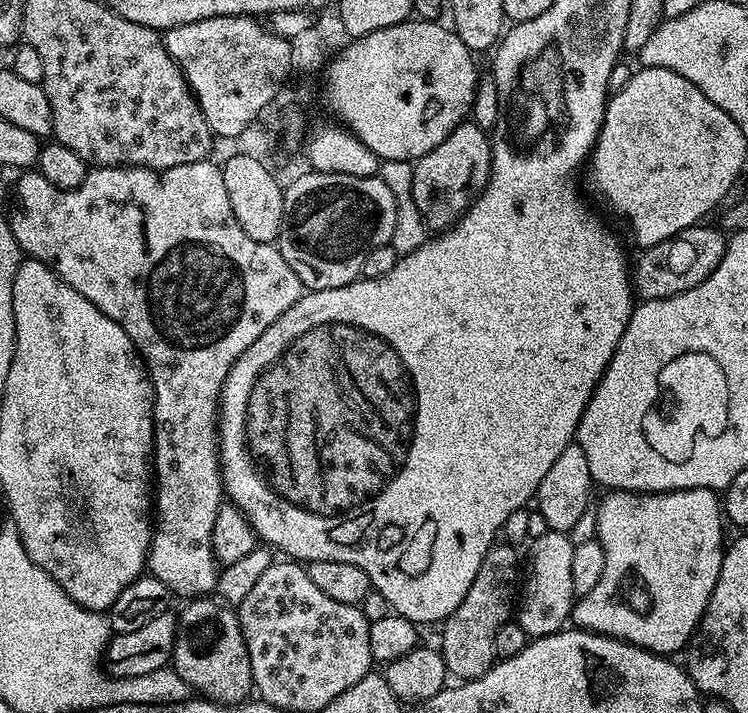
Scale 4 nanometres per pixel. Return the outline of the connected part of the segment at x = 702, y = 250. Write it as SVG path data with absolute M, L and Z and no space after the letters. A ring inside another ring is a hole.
M704 227L687 228L679 232L677 236L666 238L639 253L640 261L637 264L635 261L631 265L630 279L635 295L641 301L670 298L674 294L698 286L702 282L706 282L706 278L710 278L710 274L716 269L718 262L722 262L724 251L728 248L728 240L726 236L723 236L725 233L719 227L717 227L718 229Z

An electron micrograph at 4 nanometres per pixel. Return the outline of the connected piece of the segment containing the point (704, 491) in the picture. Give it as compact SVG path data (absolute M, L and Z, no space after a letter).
M691 488L690 490L674 490L673 492L618 492L609 491L608 496L600 505L594 508L596 514L595 539L600 541L602 550L606 554L606 566L602 566L602 578L598 578L598 586L590 590L590 594L579 597L572 605L570 620L575 627L586 632L599 632L601 636L613 636L616 640L624 640L628 644L636 644L648 652L661 654L676 654L692 639L696 627L704 617L710 594L718 582L718 574L722 570L722 558L726 547L722 521L722 500L711 488Z

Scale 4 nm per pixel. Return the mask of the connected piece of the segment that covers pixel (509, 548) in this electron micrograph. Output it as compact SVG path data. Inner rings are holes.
M507 542L497 543L489 548L486 558L482 558L482 566L478 566L478 574L474 574L474 582L470 582L470 590L466 590L464 601L443 621L440 632L438 651L444 660L444 667L461 681L477 680L482 674L492 669L497 659L494 650L494 634L504 624L509 623L510 608L518 599L518 585L521 583L521 573L516 573L516 567L522 564L515 547Z

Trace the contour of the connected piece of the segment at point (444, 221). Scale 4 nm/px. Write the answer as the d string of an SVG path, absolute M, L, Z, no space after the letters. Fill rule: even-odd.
M473 122L459 124L430 154L415 161L412 197L425 225L432 230L447 230L463 216L468 205L483 188L492 169L492 140L489 133Z

